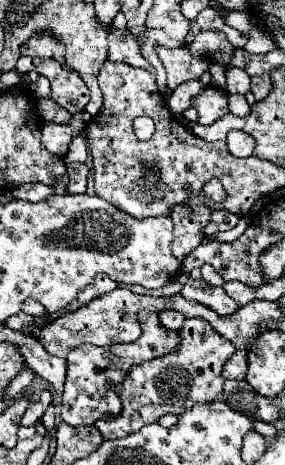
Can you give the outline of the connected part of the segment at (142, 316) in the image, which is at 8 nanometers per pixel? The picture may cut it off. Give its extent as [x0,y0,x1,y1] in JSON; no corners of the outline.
[60,311,180,427]

